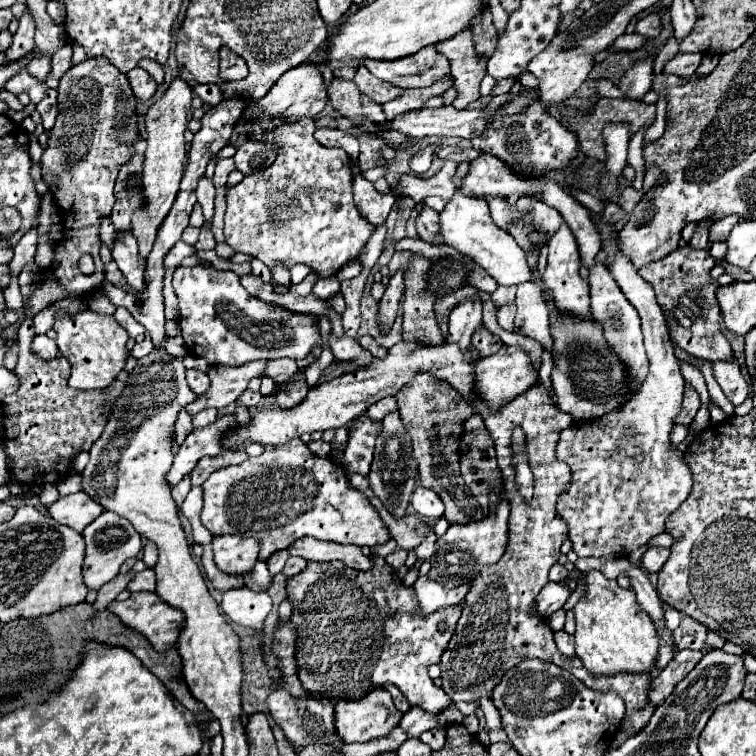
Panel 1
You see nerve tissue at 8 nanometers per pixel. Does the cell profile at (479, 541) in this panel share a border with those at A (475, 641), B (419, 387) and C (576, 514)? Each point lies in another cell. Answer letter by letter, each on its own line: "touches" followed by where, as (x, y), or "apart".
A: touches (507, 541)
B: touches (468, 523)
C: apart

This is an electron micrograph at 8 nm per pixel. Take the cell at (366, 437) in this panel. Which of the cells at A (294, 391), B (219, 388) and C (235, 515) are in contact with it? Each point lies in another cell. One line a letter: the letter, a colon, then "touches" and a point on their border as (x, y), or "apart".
A: apart
B: apart
C: touches (343, 464)

